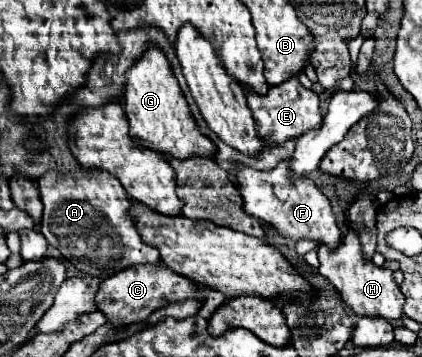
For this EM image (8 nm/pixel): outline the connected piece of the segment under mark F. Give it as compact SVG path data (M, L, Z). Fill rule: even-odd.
M288 160L280 162L270 172L258 172L248 166L236 166L238 168L238 192L244 200L244 210L258 218L264 224L270 224L278 230L280 236L290 240L312 240L318 246L328 246L328 250L334 250L342 242L342 232L336 222L336 216L332 212L330 200L324 196L324 192L308 178L294 178L288 170Z

